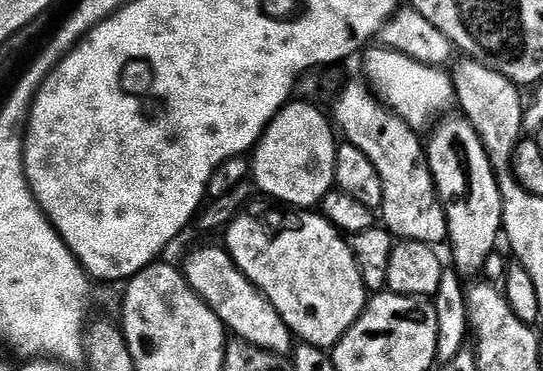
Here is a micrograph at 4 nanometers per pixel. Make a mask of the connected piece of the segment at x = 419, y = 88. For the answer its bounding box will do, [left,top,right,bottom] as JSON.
[365,46,455,129]

